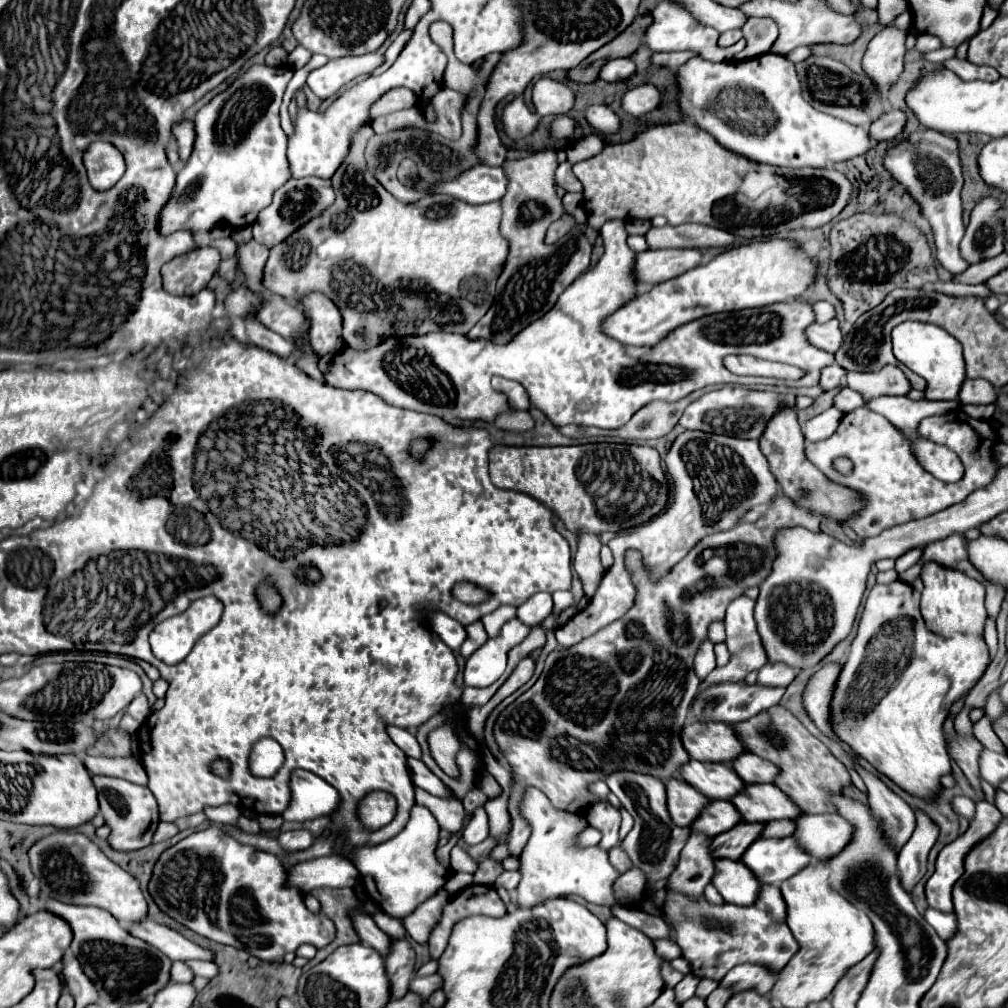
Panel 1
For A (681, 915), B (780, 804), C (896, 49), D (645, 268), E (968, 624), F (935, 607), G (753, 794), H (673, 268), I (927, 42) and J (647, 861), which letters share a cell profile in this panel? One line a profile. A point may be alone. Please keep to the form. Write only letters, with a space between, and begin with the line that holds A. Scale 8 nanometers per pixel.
A
B G
C
D H
E F
I
J

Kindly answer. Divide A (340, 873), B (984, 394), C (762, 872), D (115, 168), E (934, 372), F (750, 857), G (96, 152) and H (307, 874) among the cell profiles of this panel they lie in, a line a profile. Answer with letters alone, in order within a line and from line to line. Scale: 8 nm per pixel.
A H
B
C F
D G
E

